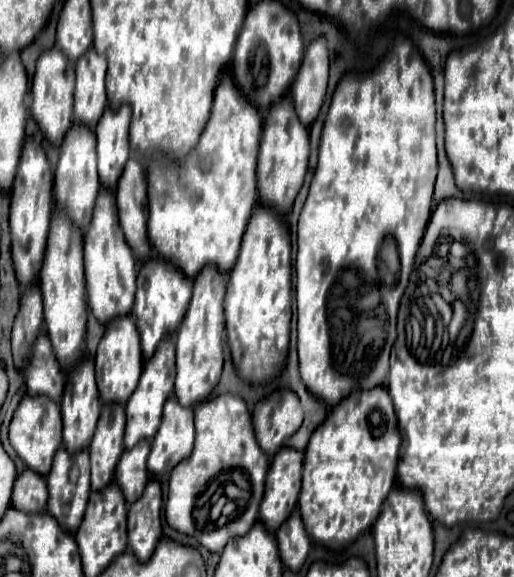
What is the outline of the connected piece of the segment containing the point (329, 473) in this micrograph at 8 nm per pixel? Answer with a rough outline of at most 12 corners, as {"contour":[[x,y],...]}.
{"contour":[[386,387],[312,433],[298,509],[344,547],[376,521],[400,441]]}

